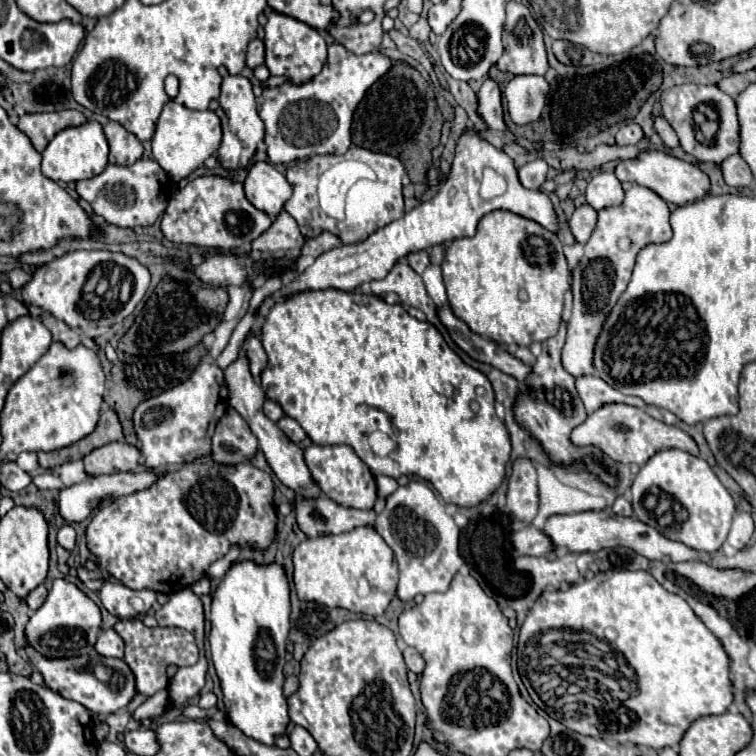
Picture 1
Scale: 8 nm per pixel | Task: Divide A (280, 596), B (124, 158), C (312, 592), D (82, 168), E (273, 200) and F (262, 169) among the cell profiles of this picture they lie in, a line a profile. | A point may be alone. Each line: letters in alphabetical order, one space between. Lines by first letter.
A
B
C
D
E F

